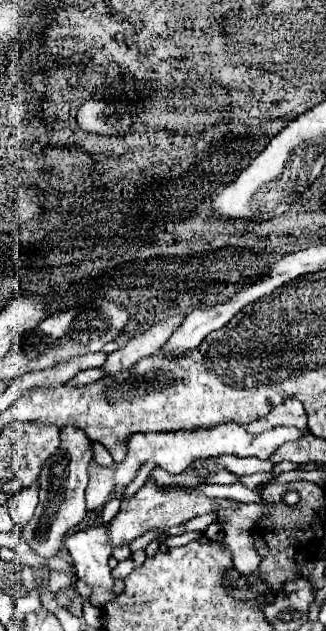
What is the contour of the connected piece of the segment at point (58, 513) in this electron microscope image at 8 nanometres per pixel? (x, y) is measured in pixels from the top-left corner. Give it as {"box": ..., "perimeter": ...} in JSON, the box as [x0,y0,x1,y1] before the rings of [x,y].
{"box":[22,428,92,558],"perimeter":[[[60,428],[62,446],[56,456],[44,464],[40,474],[40,502],[34,512],[34,518],[24,526],[22,540],[38,552],[42,558],[52,558],[62,546],[64,534],[82,522],[87,513],[85,490],[88,480],[84,480],[84,468],[88,468],[92,460],[92,446],[88,436],[76,432],[76,428]]]}

